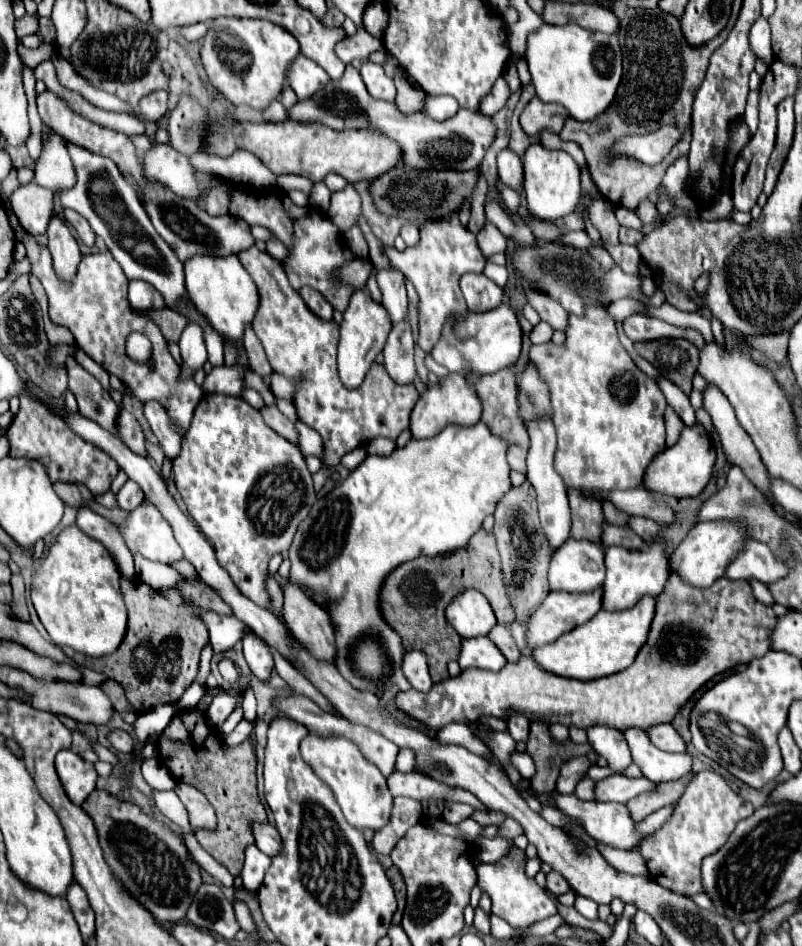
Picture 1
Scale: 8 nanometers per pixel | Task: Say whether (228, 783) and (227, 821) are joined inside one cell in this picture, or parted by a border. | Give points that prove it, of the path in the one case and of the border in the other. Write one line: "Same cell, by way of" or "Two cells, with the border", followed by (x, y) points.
Same cell, by way of (229, 802), (223, 812)

